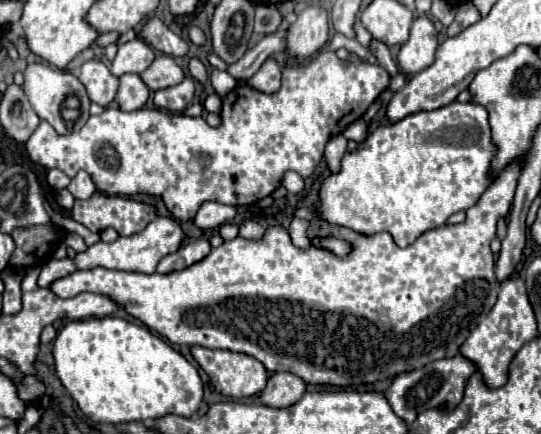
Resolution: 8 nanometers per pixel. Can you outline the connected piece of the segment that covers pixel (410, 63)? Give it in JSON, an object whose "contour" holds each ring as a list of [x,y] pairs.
{"contour":[[[418,16],[412,22],[410,28],[410,38],[406,44],[402,44],[398,52],[398,79],[392,79],[388,89],[397,92],[405,86],[406,77],[409,74],[416,74],[430,66],[436,58],[436,48],[438,48],[438,34],[428,16]]]}

